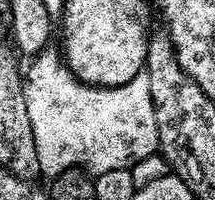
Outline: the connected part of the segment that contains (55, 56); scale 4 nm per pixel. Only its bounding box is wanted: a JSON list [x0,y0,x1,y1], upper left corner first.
[23,46,159,178]

